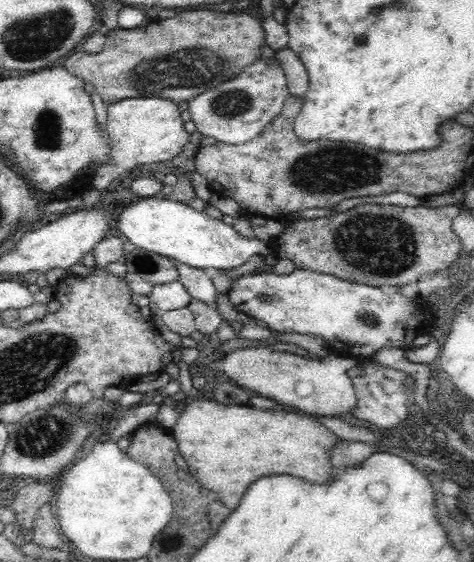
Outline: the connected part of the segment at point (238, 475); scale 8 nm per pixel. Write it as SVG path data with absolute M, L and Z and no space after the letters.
M192 399L170 430L190 473L232 511L248 484L262 476L288 474L313 484L326 484L336 471L328 460L328 452L338 436L306 415L281 409L250 410L248 406L222 405L214 399Z

